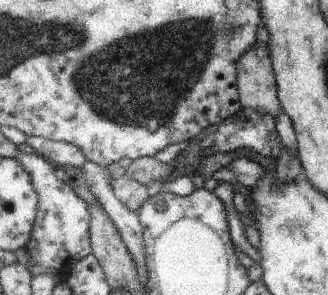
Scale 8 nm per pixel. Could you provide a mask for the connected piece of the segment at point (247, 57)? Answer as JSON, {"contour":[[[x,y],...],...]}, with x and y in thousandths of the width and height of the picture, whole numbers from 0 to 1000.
{"contour":[[[771,139],[729,193],[723,207],[716,298],[735,366],[771,369],[790,390],[845,397],[851,390],[854,349],[841,322],[835,254],[826,207],[820,207],[817,156]]]}

